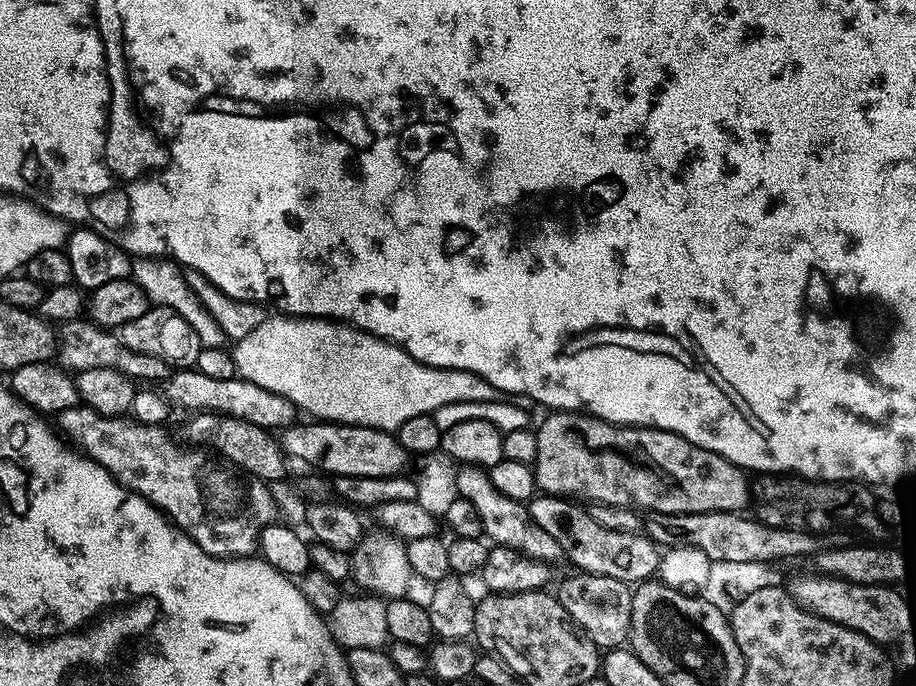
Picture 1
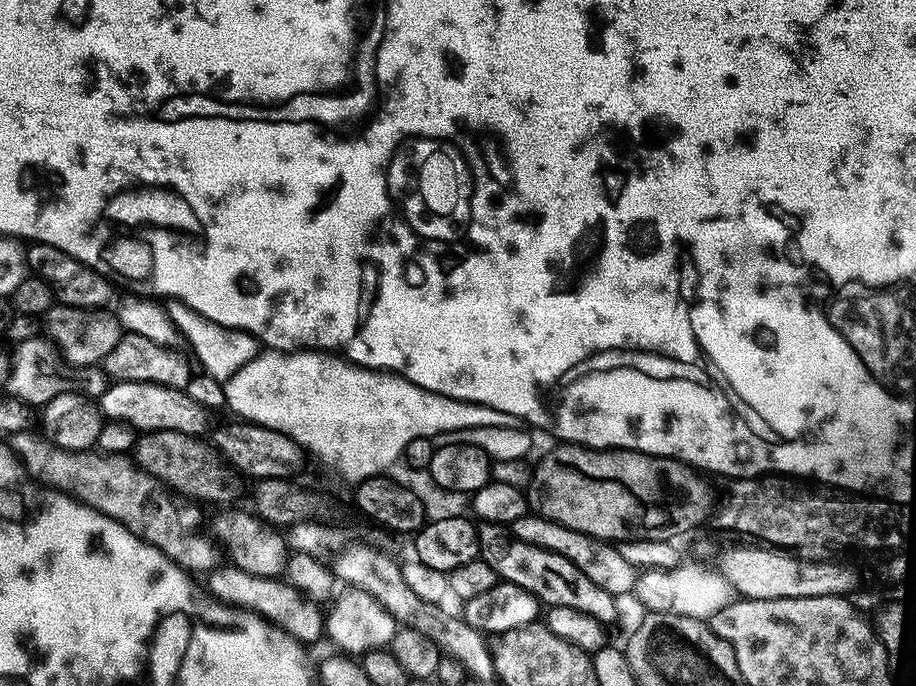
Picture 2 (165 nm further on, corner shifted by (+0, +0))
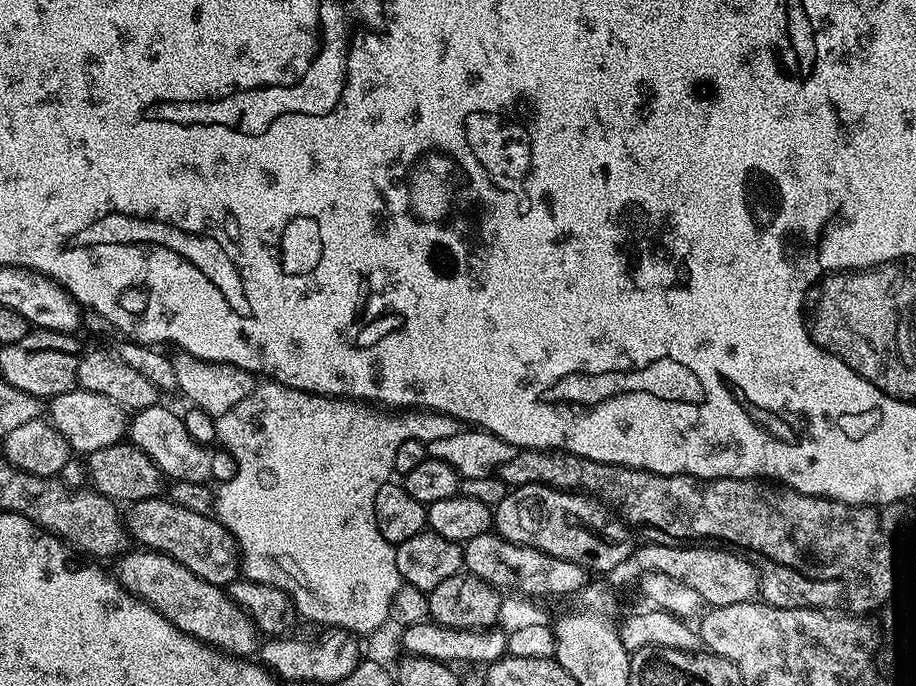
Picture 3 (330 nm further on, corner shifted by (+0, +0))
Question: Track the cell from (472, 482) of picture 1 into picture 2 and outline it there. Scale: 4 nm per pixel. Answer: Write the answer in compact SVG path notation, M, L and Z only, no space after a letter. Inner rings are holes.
M499 524L479 525L480 554L479 559L494 570L497 577L505 584L520 586L548 608L569 608L589 616L601 626L609 626L616 620L617 597L611 596L602 586L590 582L576 566L560 554L542 550L533 544L524 544L521 540L512 539L511 535Z

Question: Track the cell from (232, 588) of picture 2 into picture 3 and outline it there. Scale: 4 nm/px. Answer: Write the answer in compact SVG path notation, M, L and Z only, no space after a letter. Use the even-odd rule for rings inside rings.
M129 550L115 561L114 575L127 592L145 600L178 630L193 636L195 640L207 644L210 648L241 658L249 655L248 644L252 650L259 649L262 633L221 585L198 578L198 574L186 570L186 566L174 562L174 558L166 554L151 550L136 551L140 552Z

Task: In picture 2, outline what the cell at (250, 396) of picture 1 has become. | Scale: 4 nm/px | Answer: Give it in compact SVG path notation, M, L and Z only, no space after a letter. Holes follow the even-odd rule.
M117 380L109 383L107 390L98 397L98 407L105 421L126 424L140 434L158 430L174 430L198 438L207 433L210 428L208 409L198 406L198 402L194 402L194 398L190 398L187 391L158 386L150 382Z

